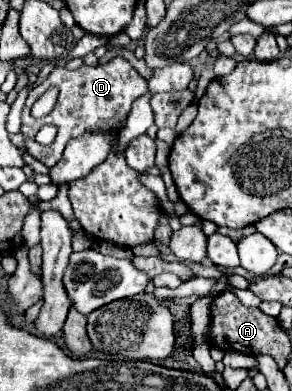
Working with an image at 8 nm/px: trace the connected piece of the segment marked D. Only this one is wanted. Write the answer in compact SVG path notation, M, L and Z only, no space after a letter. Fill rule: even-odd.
M116 56L112 58L108 64L98 64L98 66L80 66L78 70L68 70L64 66L58 66L52 70L52 74L48 76L48 80L34 88L28 98L26 98L26 106L24 106L24 112L22 112L22 134L26 136L26 144L28 144L28 152L40 160L42 164L46 164L48 168L52 168L60 158L62 158L62 152L66 148L66 144L72 140L72 138L80 138L82 134L94 134L94 132L110 132L110 134L120 134L124 124L126 124L126 118L130 114L130 108L132 108L132 102L138 100L140 96L144 96L148 92L148 80L144 80L136 70L134 66L122 58L122 56ZM56 86L60 92L58 92L58 100L56 100L56 106L54 110L46 116L46 118L32 118L30 114L30 108L32 104L48 90ZM46 124L54 124L58 128L58 134L56 134L56 140L50 144L50 146L44 146L44 144L38 144L34 140L34 136L38 134L38 130Z

